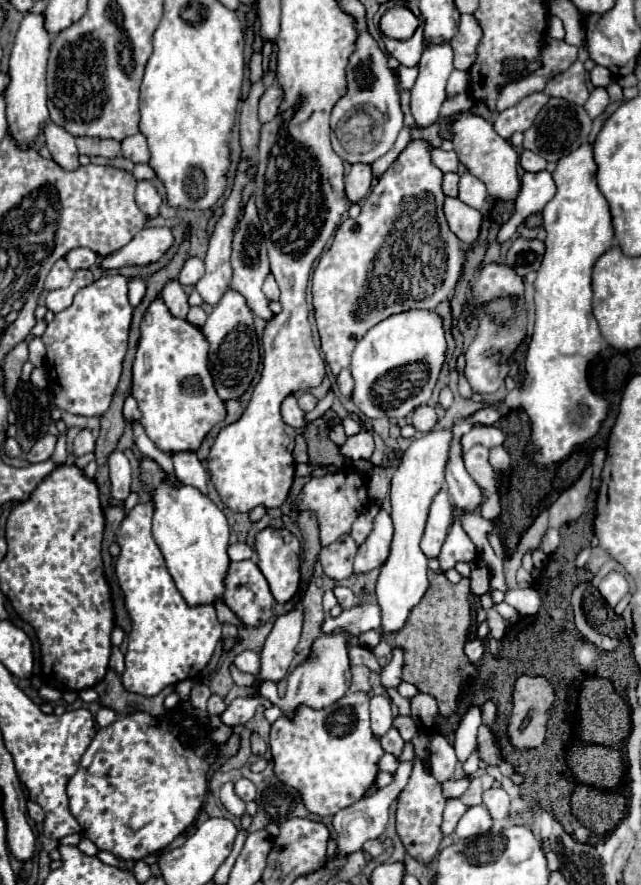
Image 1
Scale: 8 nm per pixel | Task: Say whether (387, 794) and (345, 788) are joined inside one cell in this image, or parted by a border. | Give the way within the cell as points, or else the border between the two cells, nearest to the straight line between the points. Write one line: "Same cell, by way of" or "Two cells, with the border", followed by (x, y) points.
Two cells, with the border (333, 816), (341, 811), (341, 809), (354, 805), (364, 797)

